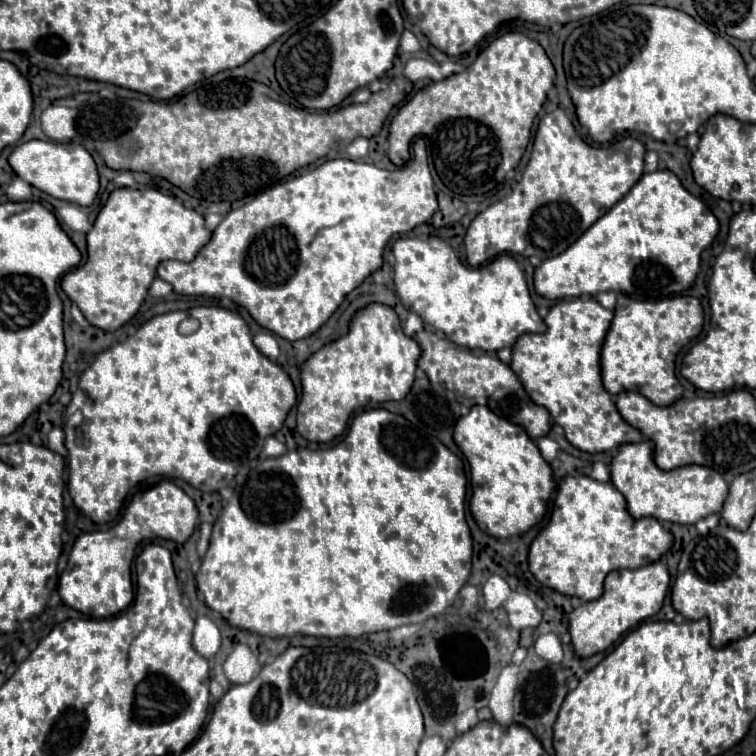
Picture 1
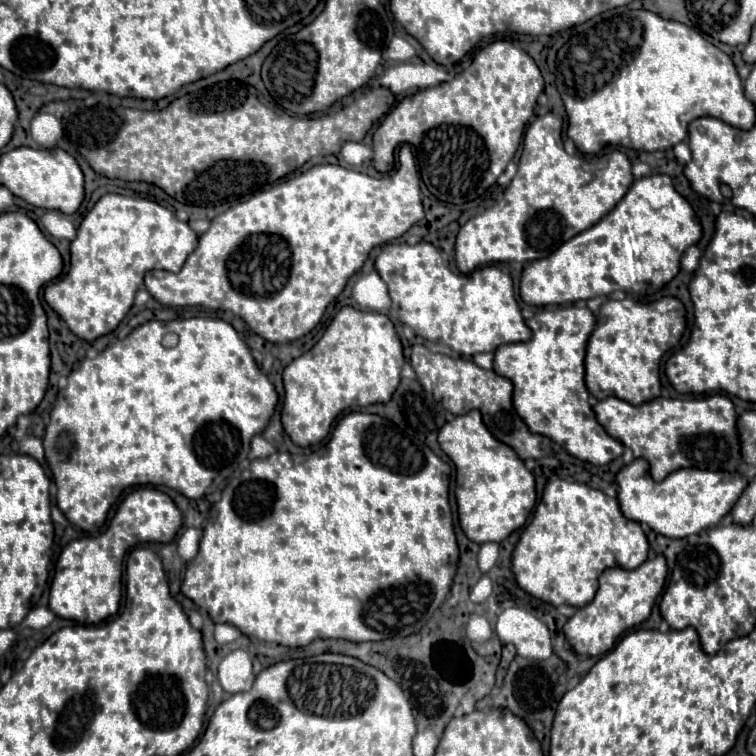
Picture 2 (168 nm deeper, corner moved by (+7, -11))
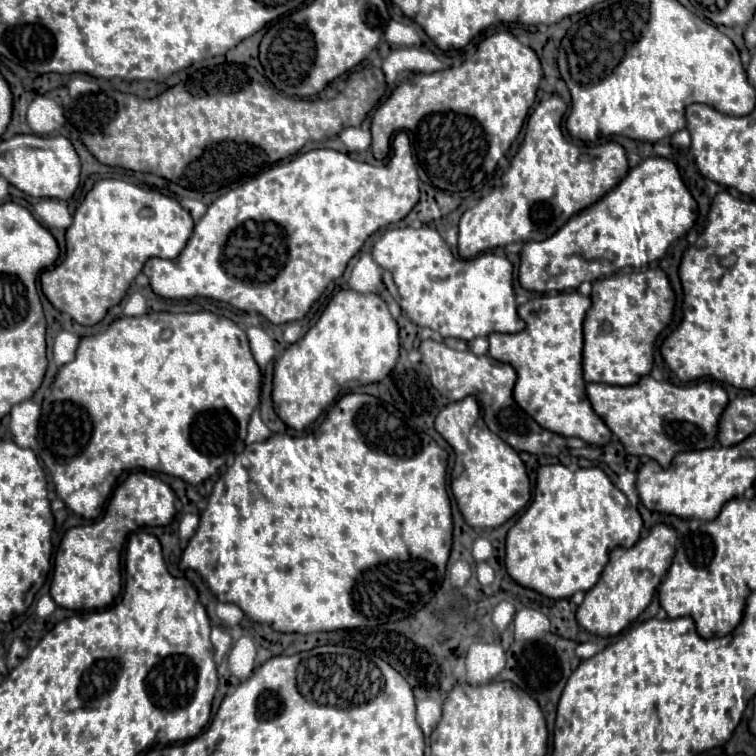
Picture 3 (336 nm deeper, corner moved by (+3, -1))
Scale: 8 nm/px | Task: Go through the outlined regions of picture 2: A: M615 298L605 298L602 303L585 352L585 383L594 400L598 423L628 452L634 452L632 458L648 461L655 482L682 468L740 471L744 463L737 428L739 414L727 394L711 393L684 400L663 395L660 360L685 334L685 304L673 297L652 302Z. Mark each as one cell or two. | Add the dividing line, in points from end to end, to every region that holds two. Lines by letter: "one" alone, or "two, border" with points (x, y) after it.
A: two, border (663, 395), (639, 405), (633, 405), (615, 396), (606, 397), (594, 402)

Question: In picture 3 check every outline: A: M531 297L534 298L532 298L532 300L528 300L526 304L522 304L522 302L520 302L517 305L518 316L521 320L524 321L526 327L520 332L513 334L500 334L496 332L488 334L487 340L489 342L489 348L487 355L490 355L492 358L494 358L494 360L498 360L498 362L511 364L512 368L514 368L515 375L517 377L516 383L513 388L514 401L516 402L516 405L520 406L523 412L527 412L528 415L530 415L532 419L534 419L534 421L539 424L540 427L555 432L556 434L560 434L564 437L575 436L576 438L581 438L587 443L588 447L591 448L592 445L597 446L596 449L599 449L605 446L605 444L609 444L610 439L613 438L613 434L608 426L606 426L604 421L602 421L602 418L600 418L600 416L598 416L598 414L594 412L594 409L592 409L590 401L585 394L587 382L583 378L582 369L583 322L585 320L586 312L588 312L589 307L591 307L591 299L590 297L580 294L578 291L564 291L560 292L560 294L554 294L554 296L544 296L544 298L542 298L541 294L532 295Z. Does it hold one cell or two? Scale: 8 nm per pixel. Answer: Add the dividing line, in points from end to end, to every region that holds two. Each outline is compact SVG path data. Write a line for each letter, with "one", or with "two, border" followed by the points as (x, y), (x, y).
A: one

